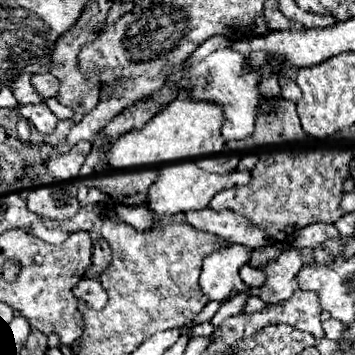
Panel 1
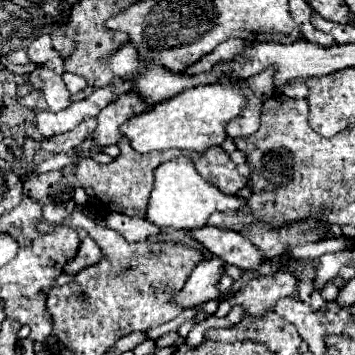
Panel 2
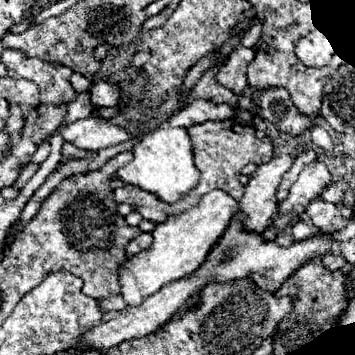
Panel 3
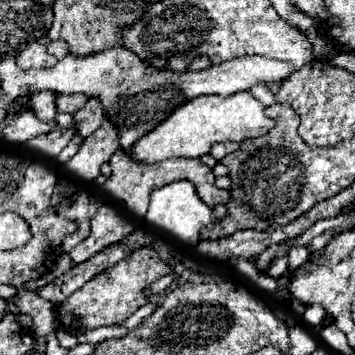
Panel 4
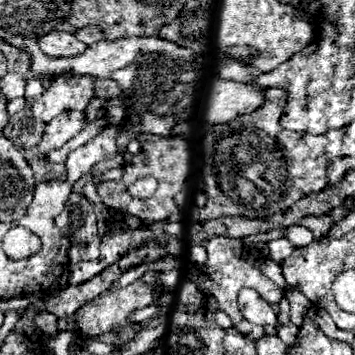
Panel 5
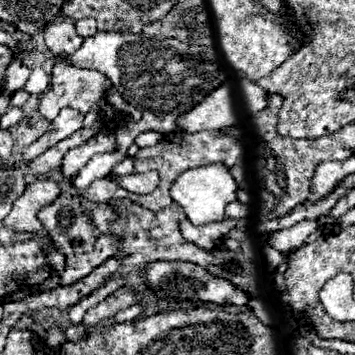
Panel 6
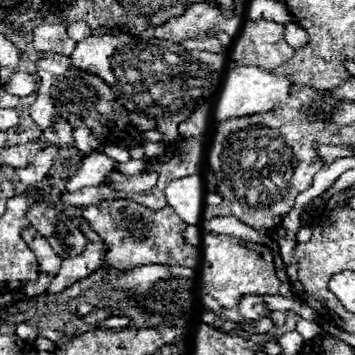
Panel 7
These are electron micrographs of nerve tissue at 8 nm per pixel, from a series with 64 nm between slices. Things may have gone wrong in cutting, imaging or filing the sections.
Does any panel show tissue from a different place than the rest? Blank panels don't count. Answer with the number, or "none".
none

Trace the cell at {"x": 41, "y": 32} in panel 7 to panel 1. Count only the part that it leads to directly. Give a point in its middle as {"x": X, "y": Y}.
{"x": 21, "y": 87}

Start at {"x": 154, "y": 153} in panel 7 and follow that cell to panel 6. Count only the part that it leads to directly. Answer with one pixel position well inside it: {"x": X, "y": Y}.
{"x": 147, "y": 139}

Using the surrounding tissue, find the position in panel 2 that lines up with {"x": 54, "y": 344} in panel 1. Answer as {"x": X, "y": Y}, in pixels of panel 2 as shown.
{"x": 29, "y": 333}

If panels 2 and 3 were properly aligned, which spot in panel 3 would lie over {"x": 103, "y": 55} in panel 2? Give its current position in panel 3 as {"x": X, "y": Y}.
{"x": 292, "y": 263}

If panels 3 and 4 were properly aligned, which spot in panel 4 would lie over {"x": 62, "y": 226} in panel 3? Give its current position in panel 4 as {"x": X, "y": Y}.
{"x": 298, "y": 185}

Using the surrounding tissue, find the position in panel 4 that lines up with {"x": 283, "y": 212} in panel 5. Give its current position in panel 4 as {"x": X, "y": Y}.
{"x": 296, "y": 222}

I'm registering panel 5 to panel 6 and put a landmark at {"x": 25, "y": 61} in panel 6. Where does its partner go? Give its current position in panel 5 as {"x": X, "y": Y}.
{"x": 18, "y": 66}

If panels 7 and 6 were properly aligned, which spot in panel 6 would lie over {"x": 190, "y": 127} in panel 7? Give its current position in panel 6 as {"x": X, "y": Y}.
{"x": 191, "y": 120}

